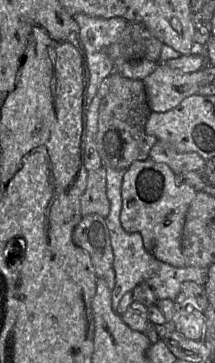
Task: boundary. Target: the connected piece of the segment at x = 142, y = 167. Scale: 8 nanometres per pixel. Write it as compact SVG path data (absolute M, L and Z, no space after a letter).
M151 159L135 161L123 176L121 225L128 233L140 233L144 248L157 260L174 267L185 267L181 236L187 209L196 193L196 189L181 182L167 164Z

